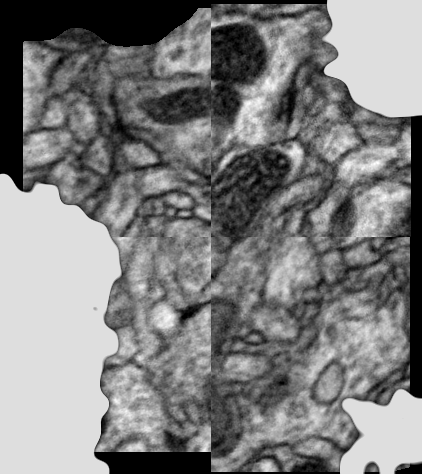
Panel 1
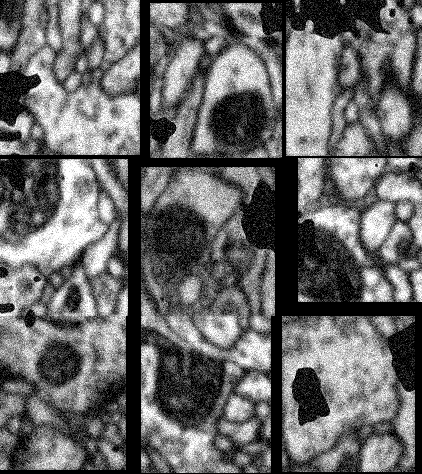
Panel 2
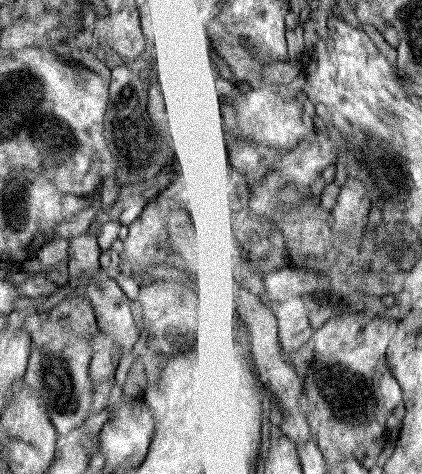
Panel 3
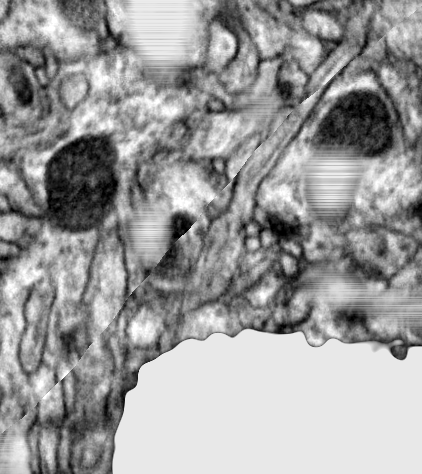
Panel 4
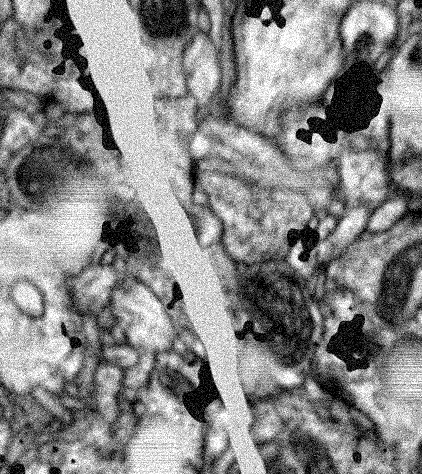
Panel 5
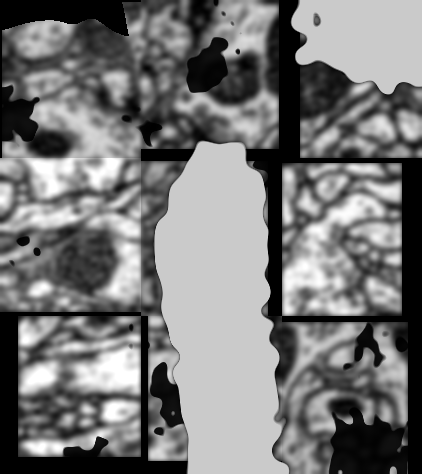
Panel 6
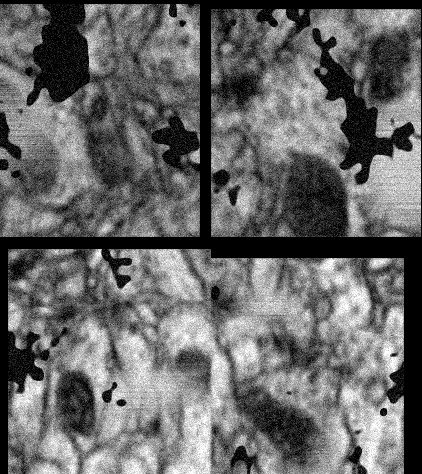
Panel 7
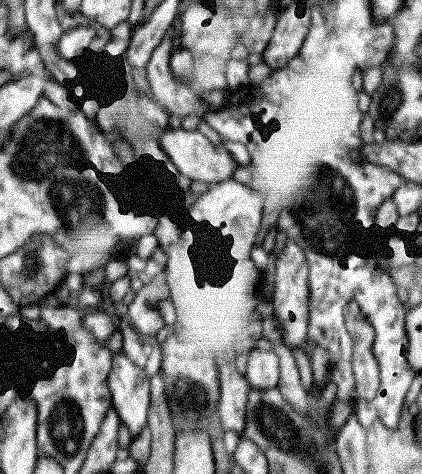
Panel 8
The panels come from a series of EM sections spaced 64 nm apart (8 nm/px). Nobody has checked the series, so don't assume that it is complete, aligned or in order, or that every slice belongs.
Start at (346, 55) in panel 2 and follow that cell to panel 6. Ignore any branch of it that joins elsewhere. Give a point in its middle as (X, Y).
(121, 410)

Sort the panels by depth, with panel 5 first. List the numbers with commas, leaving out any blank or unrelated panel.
5, 1, 3, 7, 8, 4, 6, 2

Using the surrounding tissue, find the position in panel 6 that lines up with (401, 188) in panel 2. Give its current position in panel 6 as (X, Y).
(410, 137)

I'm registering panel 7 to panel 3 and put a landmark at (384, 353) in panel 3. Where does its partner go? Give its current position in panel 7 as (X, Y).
(335, 402)

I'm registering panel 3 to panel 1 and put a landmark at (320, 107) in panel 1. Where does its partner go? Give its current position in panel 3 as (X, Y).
(93, 37)

